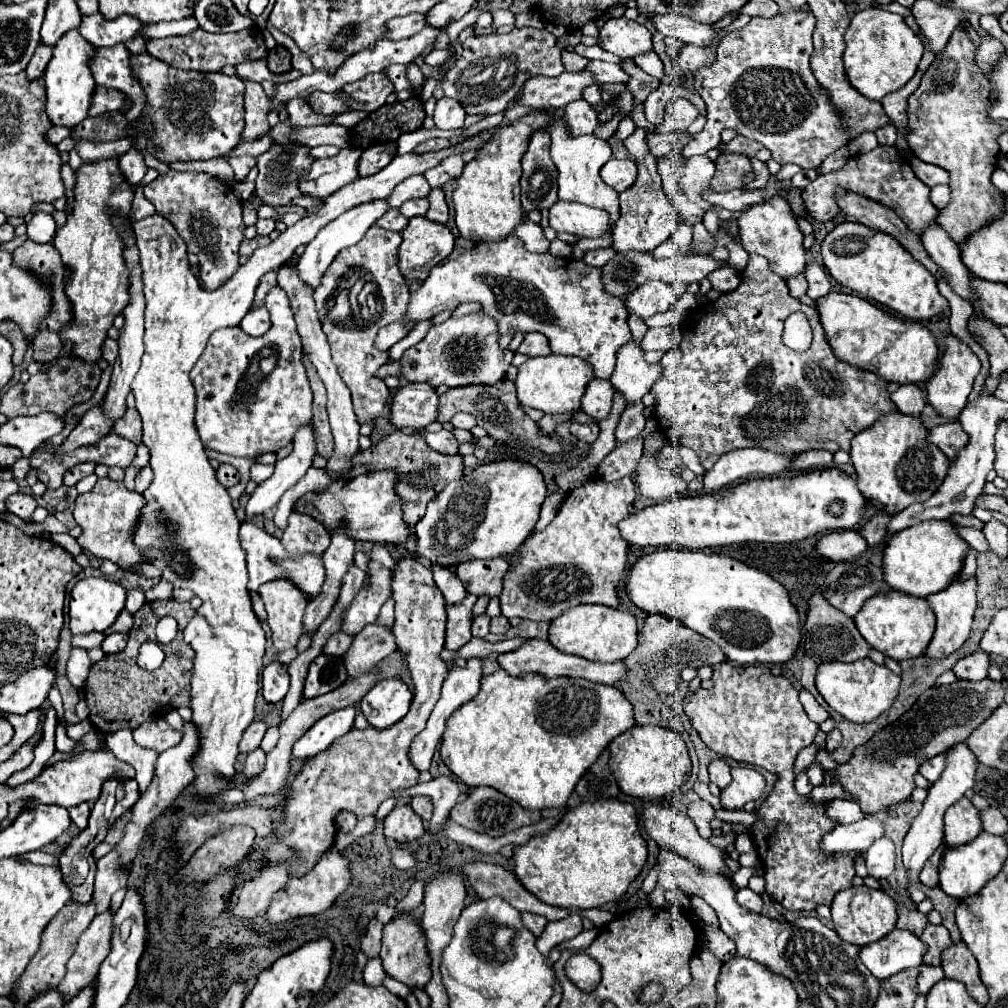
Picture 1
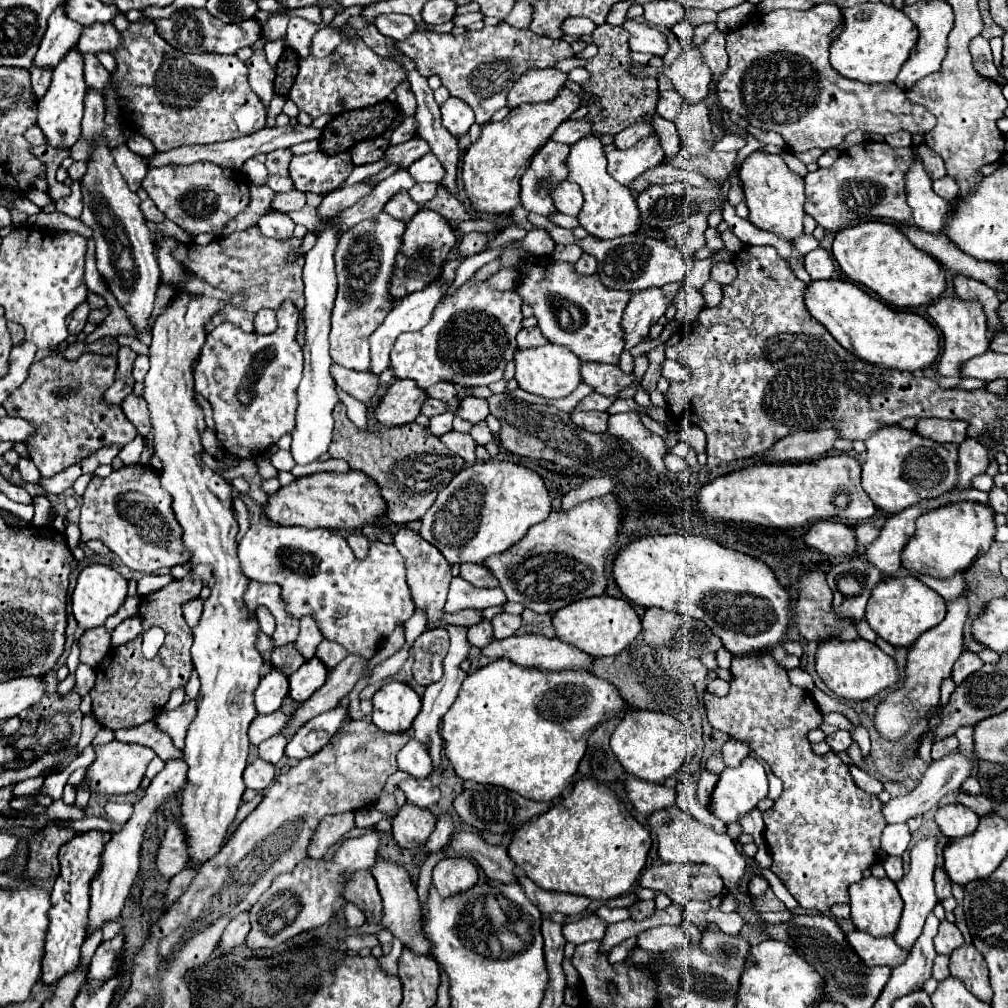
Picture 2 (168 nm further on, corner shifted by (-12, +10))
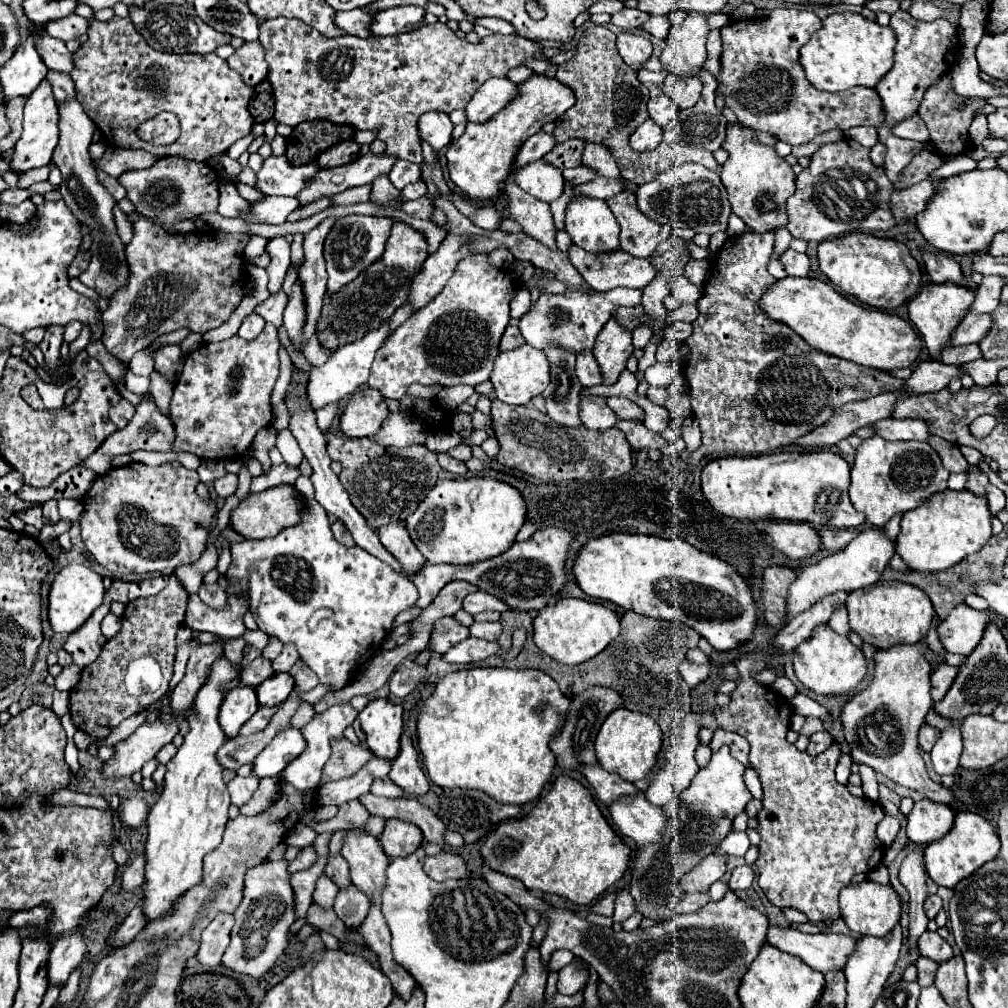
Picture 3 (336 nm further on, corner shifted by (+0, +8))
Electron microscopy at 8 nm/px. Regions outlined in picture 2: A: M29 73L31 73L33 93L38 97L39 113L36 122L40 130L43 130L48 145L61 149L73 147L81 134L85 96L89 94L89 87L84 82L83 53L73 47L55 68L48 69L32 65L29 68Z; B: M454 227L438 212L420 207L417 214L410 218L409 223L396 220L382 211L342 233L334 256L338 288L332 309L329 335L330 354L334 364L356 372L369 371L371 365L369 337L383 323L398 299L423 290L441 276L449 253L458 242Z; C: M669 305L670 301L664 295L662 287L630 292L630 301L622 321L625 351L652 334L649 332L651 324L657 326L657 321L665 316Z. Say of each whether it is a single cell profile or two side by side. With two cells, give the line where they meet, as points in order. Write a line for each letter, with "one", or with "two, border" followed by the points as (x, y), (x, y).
A: two, border (52, 69), (49, 85), (39, 99)
B: two, border (406, 223), (389, 287), (390, 293), (397, 299)
C: one

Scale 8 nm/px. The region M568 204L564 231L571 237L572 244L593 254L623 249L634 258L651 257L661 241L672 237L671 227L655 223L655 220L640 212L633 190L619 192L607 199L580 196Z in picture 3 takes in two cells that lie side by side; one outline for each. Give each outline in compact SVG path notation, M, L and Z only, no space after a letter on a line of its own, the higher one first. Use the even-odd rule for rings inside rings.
M635 191L619 192L605 202L620 226L620 249L634 258L653 256L659 243L672 237L671 227L655 223L640 212Z
M580 196L565 210L565 230L572 244L593 254L620 250L620 226L605 199Z

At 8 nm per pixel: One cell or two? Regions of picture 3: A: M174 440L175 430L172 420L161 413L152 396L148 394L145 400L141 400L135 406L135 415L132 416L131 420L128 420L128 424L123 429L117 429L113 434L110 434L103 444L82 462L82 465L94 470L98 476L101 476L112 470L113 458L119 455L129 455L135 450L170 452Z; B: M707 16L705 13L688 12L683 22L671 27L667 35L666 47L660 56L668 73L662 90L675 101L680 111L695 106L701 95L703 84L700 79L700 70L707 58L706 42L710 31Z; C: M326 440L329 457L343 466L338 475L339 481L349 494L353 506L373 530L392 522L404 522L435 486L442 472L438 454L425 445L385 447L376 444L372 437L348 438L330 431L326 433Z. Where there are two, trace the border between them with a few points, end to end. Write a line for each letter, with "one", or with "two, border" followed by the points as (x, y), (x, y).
A: one
B: two, border (699, 71), (697, 70), (685, 77), (679, 77), (671, 72), (668, 73)
C: one

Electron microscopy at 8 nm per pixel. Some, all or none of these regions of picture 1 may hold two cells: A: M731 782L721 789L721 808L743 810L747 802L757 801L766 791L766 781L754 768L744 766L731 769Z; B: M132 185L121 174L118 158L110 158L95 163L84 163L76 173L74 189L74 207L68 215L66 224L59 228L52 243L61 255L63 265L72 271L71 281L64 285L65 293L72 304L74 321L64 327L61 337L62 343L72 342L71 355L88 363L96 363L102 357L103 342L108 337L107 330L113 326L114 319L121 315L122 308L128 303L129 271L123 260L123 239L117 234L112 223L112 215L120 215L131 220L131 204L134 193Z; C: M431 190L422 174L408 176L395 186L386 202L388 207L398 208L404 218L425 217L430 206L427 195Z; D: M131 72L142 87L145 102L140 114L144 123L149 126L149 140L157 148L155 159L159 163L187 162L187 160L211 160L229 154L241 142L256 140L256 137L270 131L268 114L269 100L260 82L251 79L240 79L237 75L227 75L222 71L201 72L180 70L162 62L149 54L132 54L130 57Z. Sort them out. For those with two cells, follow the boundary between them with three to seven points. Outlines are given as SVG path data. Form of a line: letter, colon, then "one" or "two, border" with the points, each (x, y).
A: one
B: one
C: two, border (426, 197), (407, 199), (399, 208)
D: two, border (243, 79), (244, 128), (240, 136), (242, 141)

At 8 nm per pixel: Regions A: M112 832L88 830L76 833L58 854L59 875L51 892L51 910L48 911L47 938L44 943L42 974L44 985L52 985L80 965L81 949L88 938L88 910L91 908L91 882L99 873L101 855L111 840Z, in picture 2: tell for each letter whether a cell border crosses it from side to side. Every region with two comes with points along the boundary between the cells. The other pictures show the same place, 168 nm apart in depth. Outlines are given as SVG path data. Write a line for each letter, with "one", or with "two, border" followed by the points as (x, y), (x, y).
A: one

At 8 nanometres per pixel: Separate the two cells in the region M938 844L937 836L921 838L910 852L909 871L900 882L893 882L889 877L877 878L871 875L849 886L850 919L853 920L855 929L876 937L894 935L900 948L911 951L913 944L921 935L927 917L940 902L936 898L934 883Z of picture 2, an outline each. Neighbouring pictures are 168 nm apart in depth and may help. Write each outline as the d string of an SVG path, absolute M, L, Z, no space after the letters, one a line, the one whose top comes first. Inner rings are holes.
M931 835L921 838L910 852L911 863L909 871L904 874L900 882L896 882L896 886L903 899L904 907L899 926L897 931L894 932L894 938L900 948L904 948L908 951L911 951L913 944L915 944L919 935L921 935L927 917L929 914L932 914L933 908L940 902L940 900L936 898L934 883L938 844L939 840L937 840L937 836Z
M871 875L869 878L863 878L860 882L851 884L848 894L850 896L848 903L851 906L850 919L853 920L855 929L876 937L894 935L902 918L904 907L896 882L890 880L889 877L877 878Z

